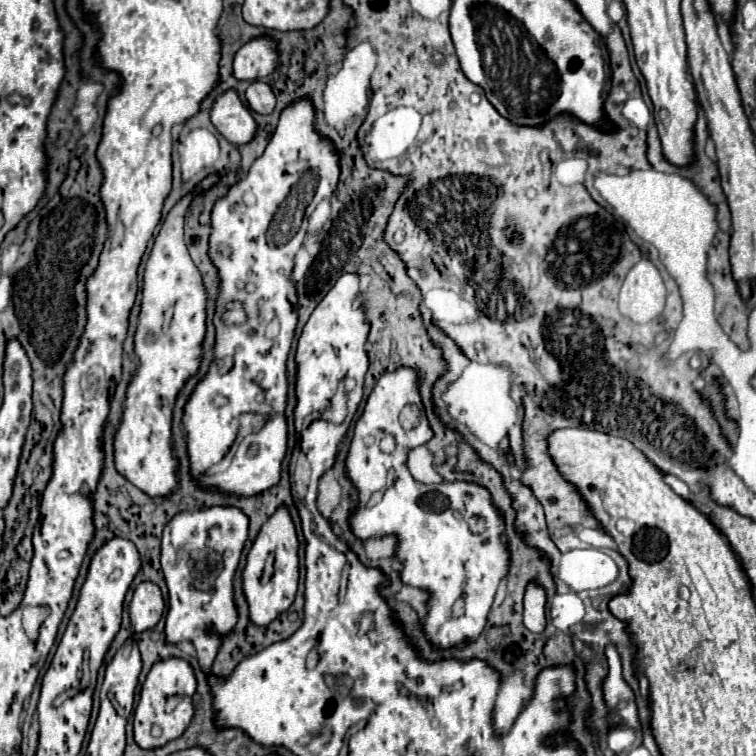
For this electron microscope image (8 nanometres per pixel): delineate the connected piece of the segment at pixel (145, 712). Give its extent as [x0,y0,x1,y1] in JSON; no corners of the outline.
[134,659,196,749]

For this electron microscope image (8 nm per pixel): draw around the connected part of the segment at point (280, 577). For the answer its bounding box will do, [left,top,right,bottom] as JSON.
[242,507,298,625]

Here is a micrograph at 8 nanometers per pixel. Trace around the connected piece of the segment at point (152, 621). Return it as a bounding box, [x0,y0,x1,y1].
[128,582,164,631]

